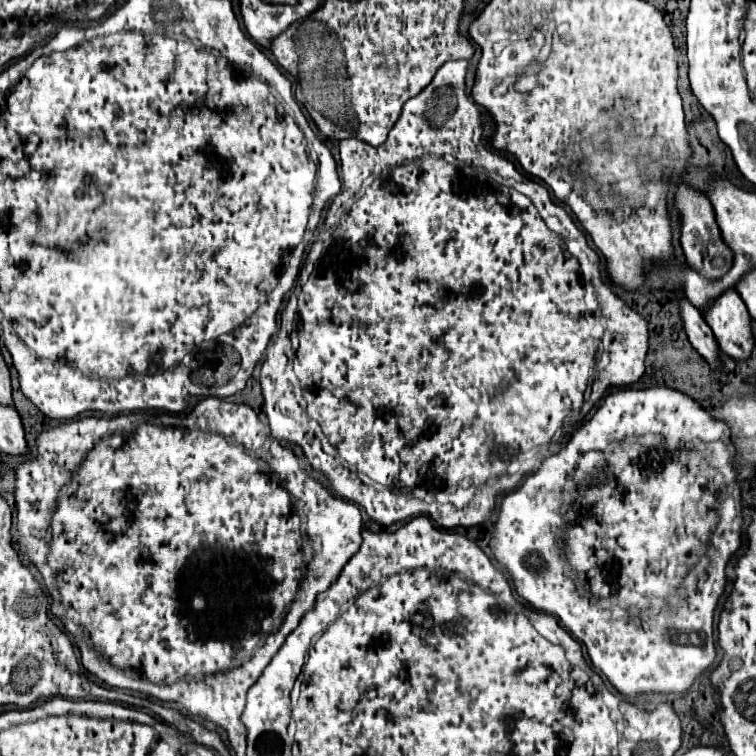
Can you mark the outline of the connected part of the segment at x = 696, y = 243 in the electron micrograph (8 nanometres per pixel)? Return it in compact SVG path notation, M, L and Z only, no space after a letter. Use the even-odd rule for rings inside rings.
M678 186L676 190L676 208L682 216L682 236L680 236L680 242L682 242L682 248L684 248L684 254L686 254L686 260L688 260L688 266L694 268L700 276L708 278L708 280L718 280L722 278L730 266L732 266L732 260L734 260L734 254L732 250L724 244L722 240L722 234L720 234L720 228L716 224L716 214L714 214L714 208L710 204L710 200L706 200L704 194L692 190L692 188L686 188L686 186ZM720 254L724 256L726 260L726 266L722 270L718 268L712 268L710 260Z

